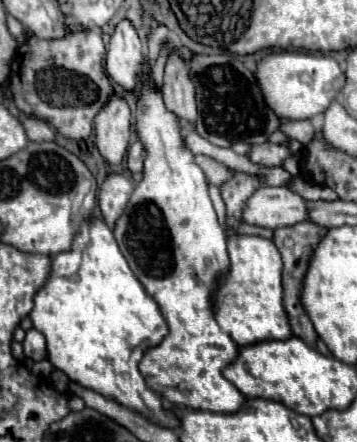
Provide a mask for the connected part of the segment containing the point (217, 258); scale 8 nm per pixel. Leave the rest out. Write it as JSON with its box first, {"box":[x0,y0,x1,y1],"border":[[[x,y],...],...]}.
{"box":[113,74,245,414],"border":[[[139,74],[139,84],[141,94],[135,110],[135,128],[147,156],[143,160],[143,178],[135,184],[123,214],[117,218],[113,234],[129,268],[143,284],[145,292],[157,302],[169,326],[169,334],[161,340],[161,344],[145,350],[139,372],[143,374],[147,386],[153,392],[157,392],[175,406],[231,414],[237,412],[237,408],[241,408],[245,400],[245,396],[227,378],[223,380],[223,368],[237,358],[237,344],[227,332],[221,330],[211,312],[211,292],[215,288],[215,280],[229,268],[225,232],[221,234],[221,226],[209,198],[207,178],[197,166],[195,154],[185,144],[177,114],[167,110],[161,86],[157,86],[151,76],[143,74]]]}

